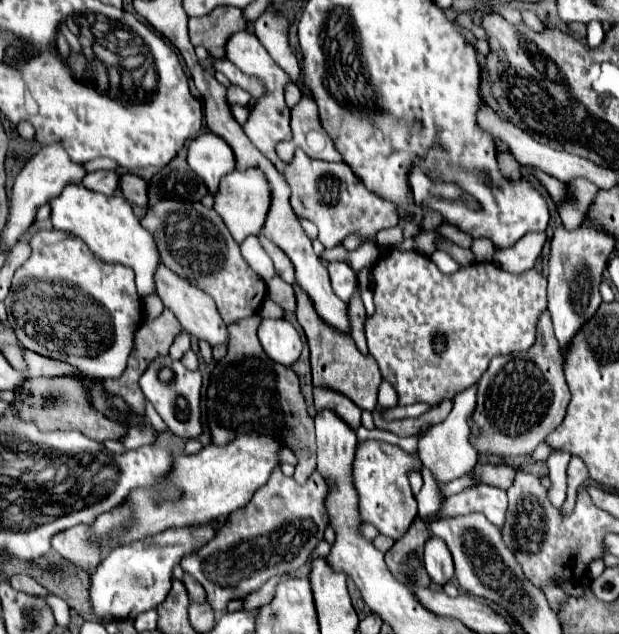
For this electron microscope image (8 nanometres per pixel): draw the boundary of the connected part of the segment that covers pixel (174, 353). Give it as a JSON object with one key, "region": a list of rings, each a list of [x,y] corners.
{"region":[[[182,331],[178,337],[174,340],[174,343],[169,349],[169,356],[173,360],[180,360],[183,355],[190,349],[191,339],[190,335]]]}

